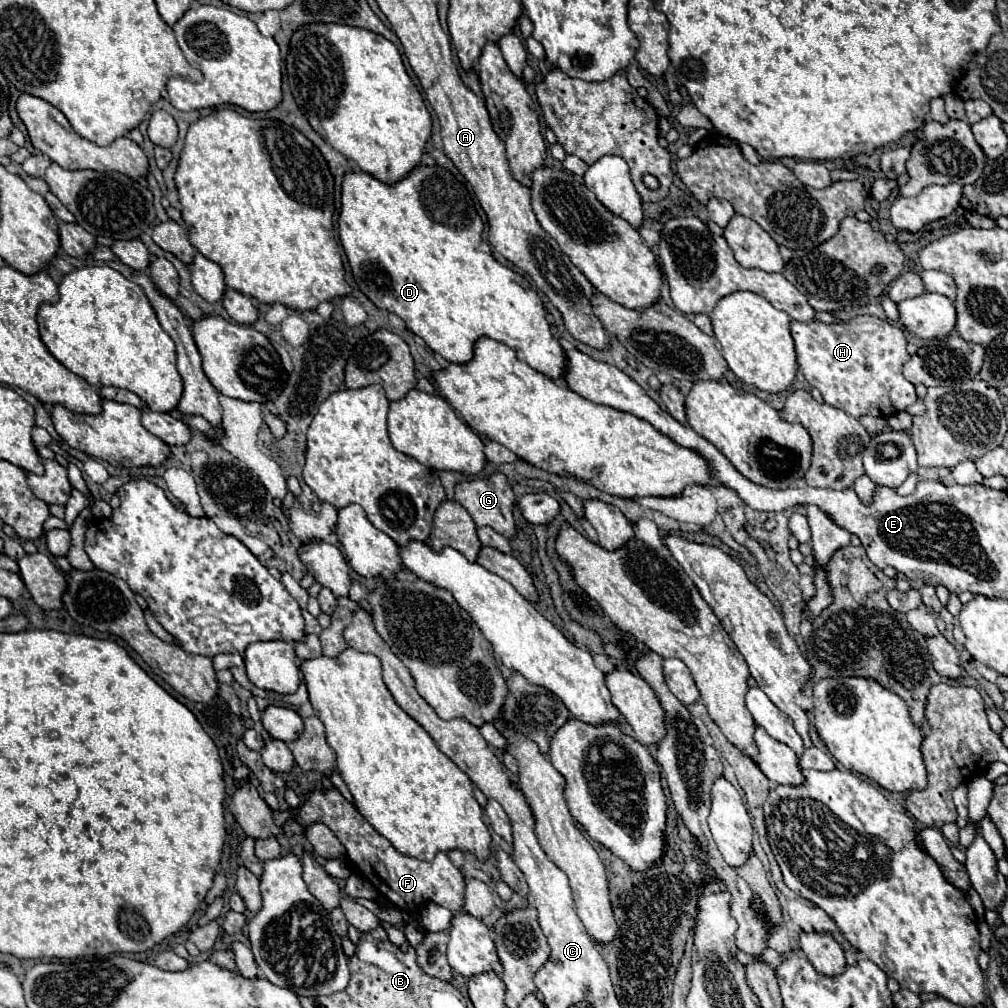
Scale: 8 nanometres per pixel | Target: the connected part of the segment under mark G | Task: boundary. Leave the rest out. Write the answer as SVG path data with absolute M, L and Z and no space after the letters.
M495 472L491 476L485 478L475 478L475 480L467 480L455 486L455 500L465 506L465 510L471 514L473 522L477 526L491 526L493 530L497 530L499 534L513 538L515 536L515 520L513 520L513 506L515 506L515 494L511 490L511 484L507 480L505 474Z

